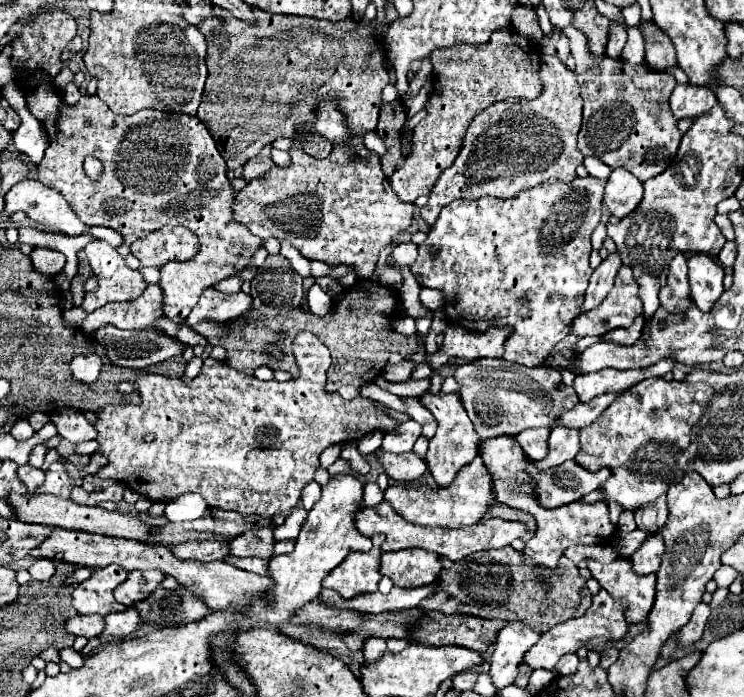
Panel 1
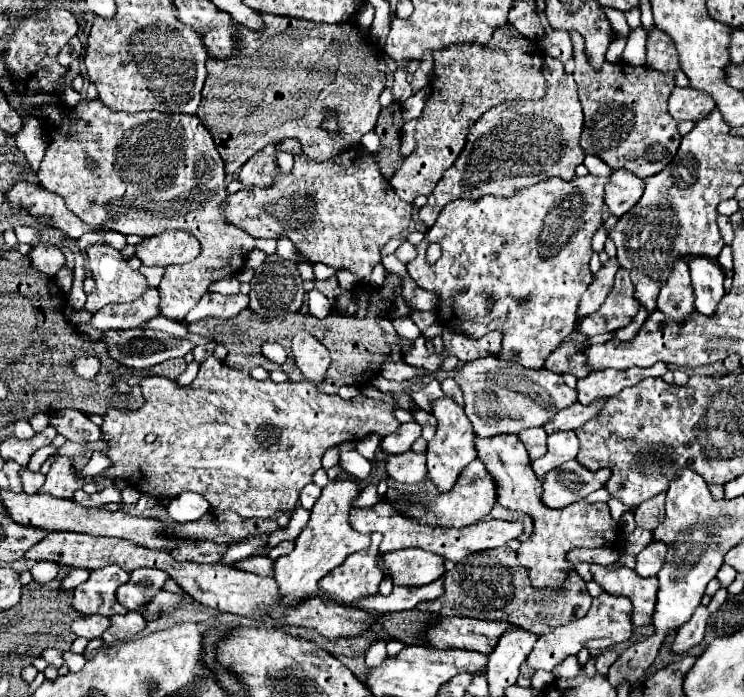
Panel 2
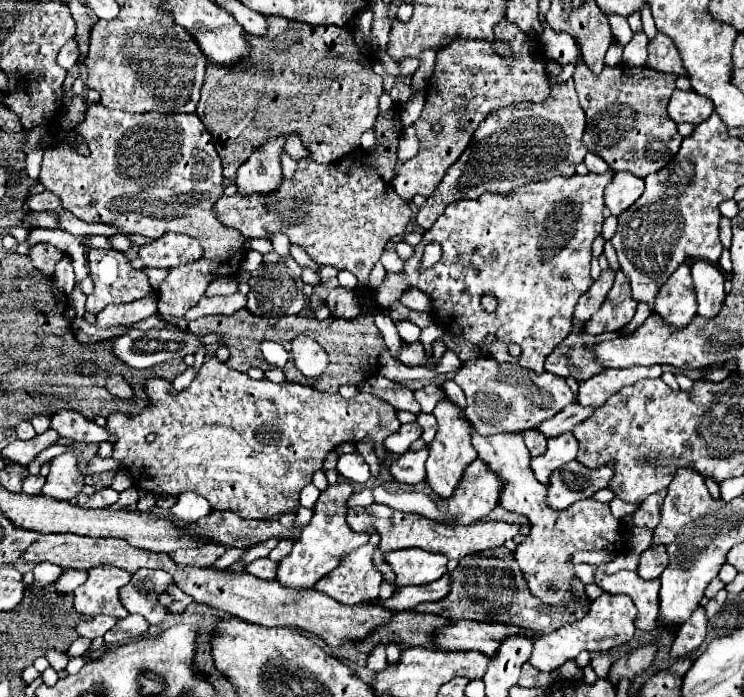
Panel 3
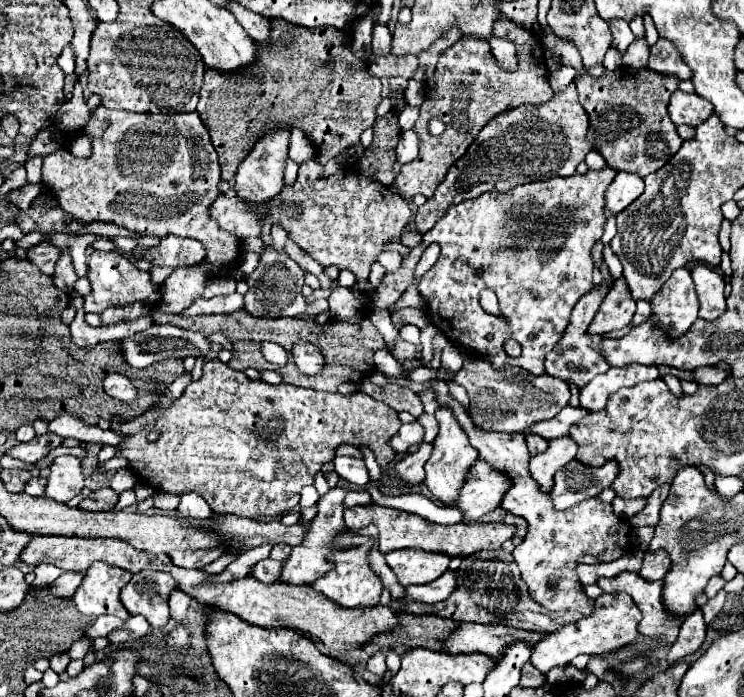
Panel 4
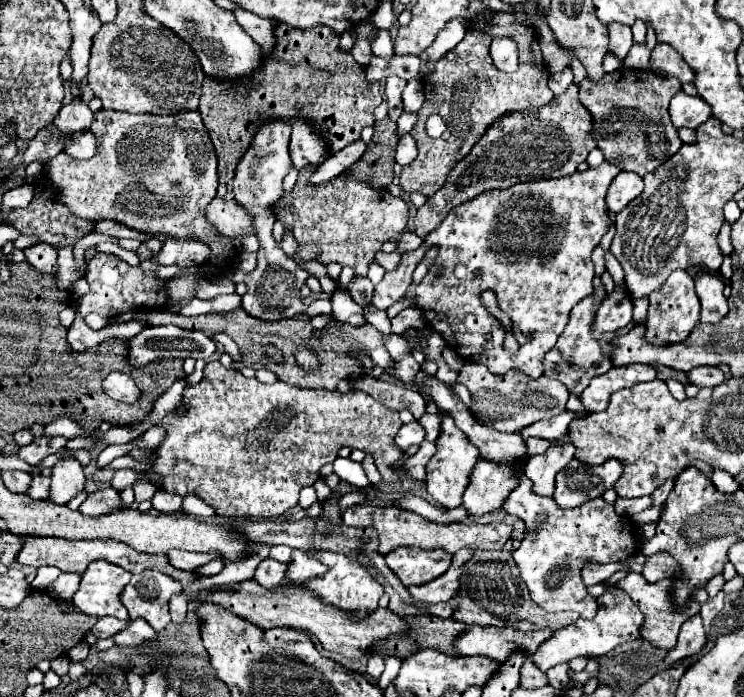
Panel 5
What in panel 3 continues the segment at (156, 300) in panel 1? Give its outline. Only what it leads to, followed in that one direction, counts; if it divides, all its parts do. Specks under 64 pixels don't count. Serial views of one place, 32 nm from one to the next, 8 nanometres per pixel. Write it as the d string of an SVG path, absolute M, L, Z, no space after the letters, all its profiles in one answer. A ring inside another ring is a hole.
M146 296L146 298L130 302L130 304L112 304L98 314L96 326L100 326L100 328L132 326L134 322L156 314L158 312L156 304L158 304L156 296Z

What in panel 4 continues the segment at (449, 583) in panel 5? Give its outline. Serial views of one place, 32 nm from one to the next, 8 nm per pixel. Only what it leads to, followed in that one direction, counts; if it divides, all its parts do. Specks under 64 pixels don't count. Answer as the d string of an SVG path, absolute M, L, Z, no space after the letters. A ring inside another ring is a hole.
M448 570L440 578L436 578L434 582L420 584L420 586L408 586L404 602L436 604L436 602L448 600L448 596L454 592L454 588L456 588L456 572Z

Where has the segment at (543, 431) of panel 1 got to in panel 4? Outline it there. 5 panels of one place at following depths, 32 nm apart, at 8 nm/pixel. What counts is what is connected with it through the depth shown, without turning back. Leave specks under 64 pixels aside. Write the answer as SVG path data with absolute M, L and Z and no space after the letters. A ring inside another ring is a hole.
M528 434L528 436L526 436L526 446L528 446L528 450L530 450L530 456L534 456L534 454L542 454L542 452L548 448L548 442L546 442L542 436Z

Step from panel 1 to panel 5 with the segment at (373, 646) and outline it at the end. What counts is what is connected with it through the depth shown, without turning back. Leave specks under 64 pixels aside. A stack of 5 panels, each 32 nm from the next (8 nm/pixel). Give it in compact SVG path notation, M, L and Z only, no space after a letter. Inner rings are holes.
M372 654L368 658L368 670L366 670L366 674L378 680L380 674L382 674L382 670L384 670L384 656L382 654Z

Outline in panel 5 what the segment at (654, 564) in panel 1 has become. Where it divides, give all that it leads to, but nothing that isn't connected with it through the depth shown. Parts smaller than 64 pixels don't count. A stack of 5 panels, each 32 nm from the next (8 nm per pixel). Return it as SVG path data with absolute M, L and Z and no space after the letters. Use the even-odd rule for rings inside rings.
M658 552L646 560L642 576L652 584L660 582L664 578L676 578L676 576L680 576L680 564L676 564L676 560L672 560L672 556Z

